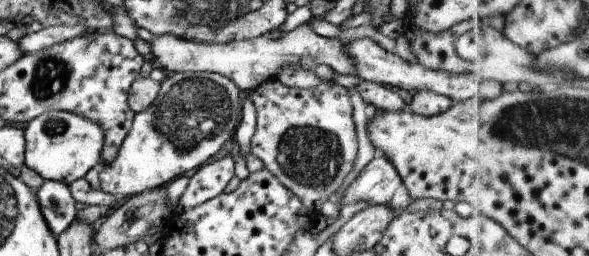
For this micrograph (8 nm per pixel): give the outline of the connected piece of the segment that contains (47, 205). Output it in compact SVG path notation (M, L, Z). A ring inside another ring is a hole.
M45 180L35 195L44 222L54 236L65 231L75 220L76 203L64 183Z

